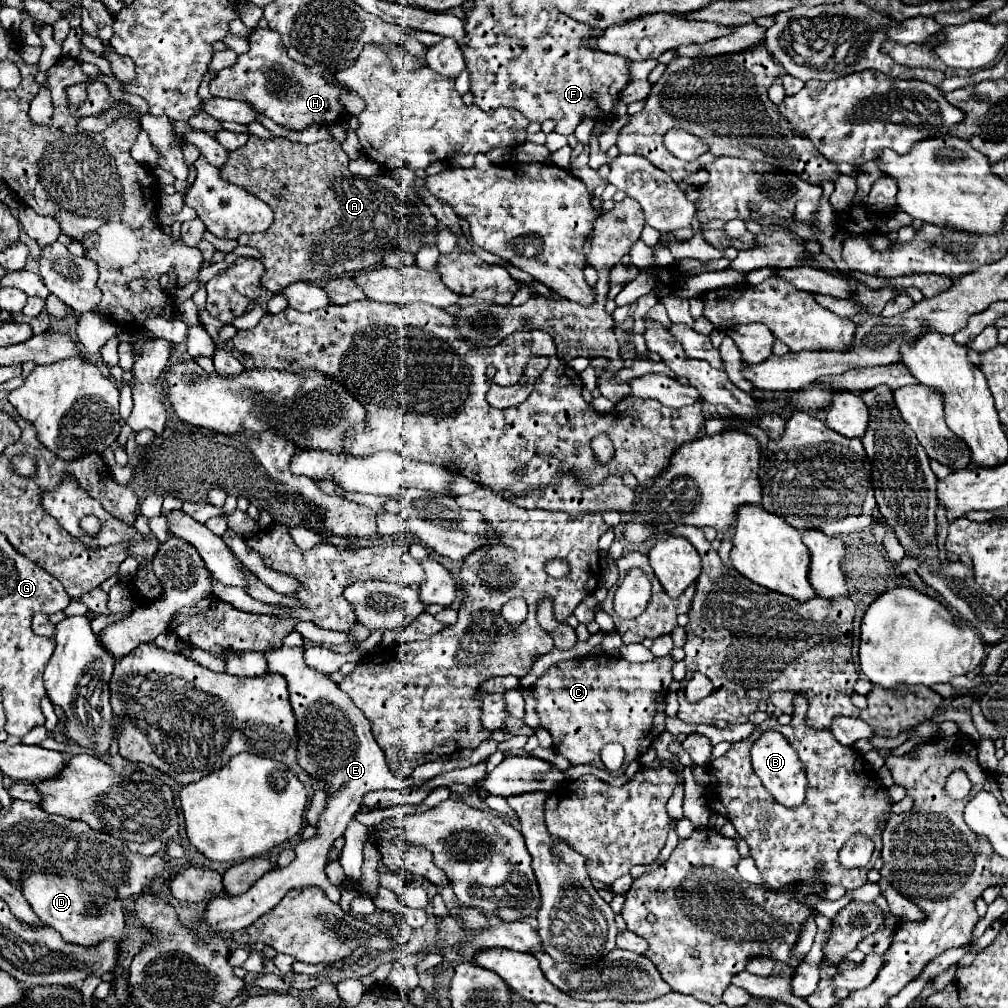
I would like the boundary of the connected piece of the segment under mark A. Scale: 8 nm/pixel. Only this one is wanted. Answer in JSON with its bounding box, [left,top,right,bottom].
[221,136,435,294]

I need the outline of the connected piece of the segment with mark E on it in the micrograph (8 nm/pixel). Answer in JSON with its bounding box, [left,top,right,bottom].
[205,648,407,934]

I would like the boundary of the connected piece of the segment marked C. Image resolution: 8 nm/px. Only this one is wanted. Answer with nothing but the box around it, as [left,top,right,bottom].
[533,656,675,760]

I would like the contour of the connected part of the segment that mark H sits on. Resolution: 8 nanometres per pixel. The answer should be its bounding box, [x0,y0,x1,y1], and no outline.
[211,28,349,130]

